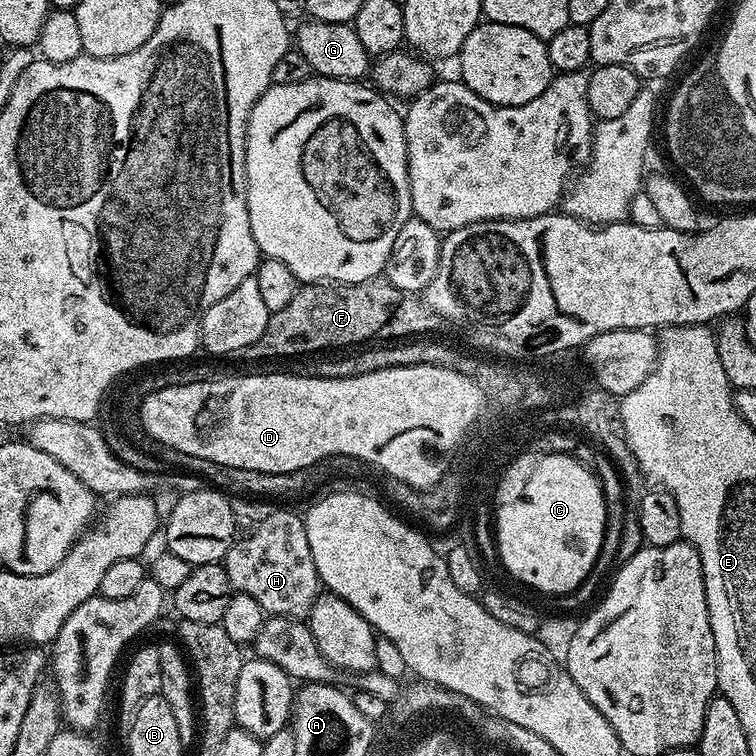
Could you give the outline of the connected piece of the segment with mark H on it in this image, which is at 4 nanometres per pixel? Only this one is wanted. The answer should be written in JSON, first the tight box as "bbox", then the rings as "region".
{"bbox":[223,512,321,618],"region":[[[272,512],[256,524],[256,529],[249,536],[241,535],[232,541],[230,550],[223,558],[223,566],[230,578],[233,589],[250,594],[258,606],[268,616],[287,616],[304,618],[314,606],[317,596],[321,595],[320,575],[314,566],[314,554],[310,554],[310,538],[306,538],[306,526],[303,515],[295,516],[292,512]]]}

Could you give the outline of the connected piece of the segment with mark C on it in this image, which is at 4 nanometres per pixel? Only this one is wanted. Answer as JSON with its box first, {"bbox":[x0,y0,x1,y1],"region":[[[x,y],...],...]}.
{"bbox":[498,454,606,597],"region":[[[570,454],[566,458],[542,458],[531,465],[532,473],[524,484],[520,497],[509,499],[502,517],[502,538],[498,542],[499,563],[508,564],[508,572],[516,580],[524,580],[528,588],[541,588],[563,597],[569,594],[592,575],[592,567],[602,546],[606,526],[606,506],[591,467],[582,465]]]}

